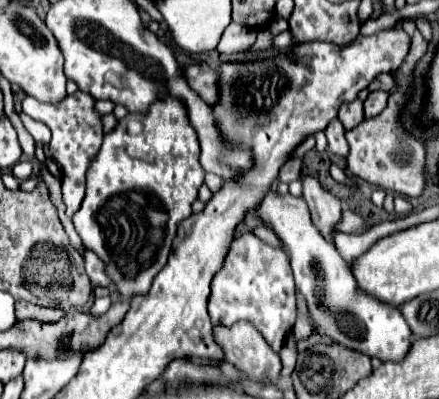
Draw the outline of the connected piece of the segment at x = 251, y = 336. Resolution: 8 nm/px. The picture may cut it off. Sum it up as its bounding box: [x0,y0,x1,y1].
[214,321,282,383]

